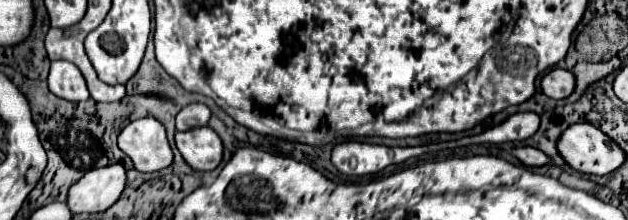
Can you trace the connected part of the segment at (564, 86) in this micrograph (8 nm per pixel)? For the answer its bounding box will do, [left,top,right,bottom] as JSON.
[541,69,575,99]

